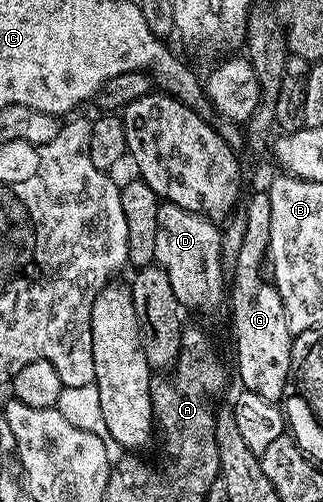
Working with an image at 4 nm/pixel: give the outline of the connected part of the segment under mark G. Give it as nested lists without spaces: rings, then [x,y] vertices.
[[[253,210],[245,218],[245,235],[237,250],[237,263],[231,266],[231,306],[233,302],[233,342],[237,345],[237,374],[246,391],[263,396],[263,400],[280,403],[289,382],[289,369],[294,369],[293,342],[295,335],[289,331],[285,319],[285,305],[281,291],[272,281],[261,275],[261,265],[266,265],[269,248],[269,211]]]

